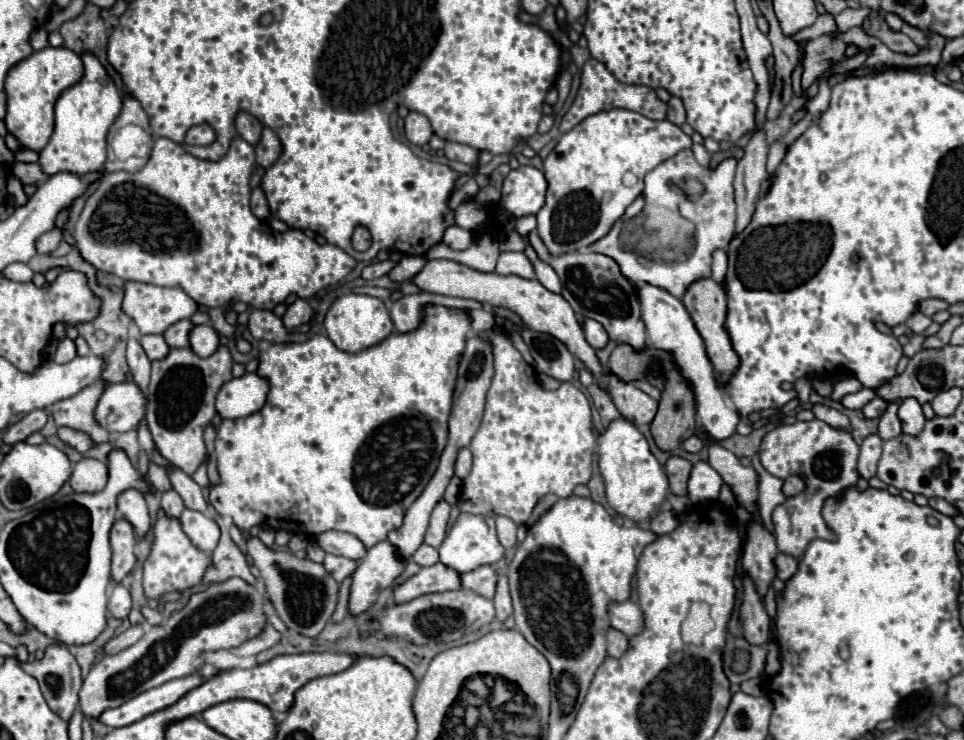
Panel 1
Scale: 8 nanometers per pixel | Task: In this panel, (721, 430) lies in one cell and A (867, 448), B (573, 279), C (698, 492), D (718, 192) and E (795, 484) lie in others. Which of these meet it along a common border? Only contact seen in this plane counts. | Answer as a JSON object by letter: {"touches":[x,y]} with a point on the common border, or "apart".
{"A":"apart","B":{"touches":[641,314]},"C":"apart","D":{"touches":[660,287]},"E":"apart"}

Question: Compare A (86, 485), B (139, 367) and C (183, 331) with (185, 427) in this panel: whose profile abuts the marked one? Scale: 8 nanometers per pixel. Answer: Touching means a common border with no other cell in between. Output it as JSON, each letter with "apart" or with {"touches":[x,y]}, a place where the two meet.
{"A":"apart","B":{"touches":[150,377]},"C":{"touches":[180,347]}}

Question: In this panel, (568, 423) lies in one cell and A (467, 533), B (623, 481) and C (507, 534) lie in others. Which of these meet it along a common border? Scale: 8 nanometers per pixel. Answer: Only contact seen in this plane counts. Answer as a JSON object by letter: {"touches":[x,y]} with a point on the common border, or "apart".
{"A":{"touches":[476,513]},"B":{"touches":[595,444]},"C":{"touches":[510,518]}}

